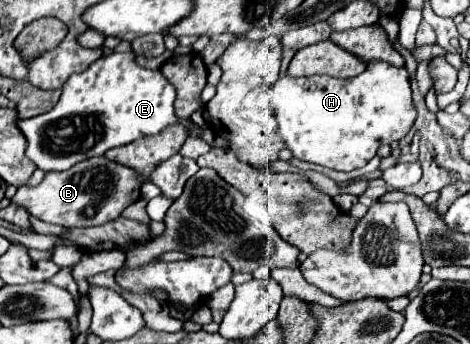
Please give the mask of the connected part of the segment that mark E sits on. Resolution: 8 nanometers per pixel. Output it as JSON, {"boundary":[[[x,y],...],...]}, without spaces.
{"boundary":[[[132,51],[128,53],[110,53],[94,61],[86,71],[72,75],[64,89],[62,97],[56,103],[54,109],[48,113],[42,113],[32,119],[18,121],[18,127],[28,139],[28,149],[26,155],[36,163],[38,169],[42,171],[66,171],[78,161],[104,155],[112,147],[120,147],[126,143],[132,143],[144,135],[156,135],[164,127],[178,123],[180,119],[174,115],[174,99],[176,99],[176,89],[164,79],[164,75],[154,69],[144,69],[136,63],[136,55]]]}

